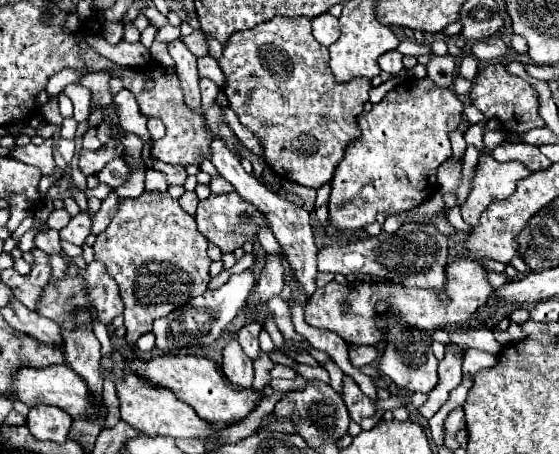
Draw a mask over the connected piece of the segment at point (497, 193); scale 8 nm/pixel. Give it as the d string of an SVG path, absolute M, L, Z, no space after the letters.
M484 130L484 150L480 152L480 160L478 160L478 166L474 168L474 174L470 178L472 182L472 188L468 192L468 198L464 200L464 204L460 206L462 210L462 218L470 224L470 226L478 226L480 222L480 214L496 200L496 202L502 202L506 198L510 198L516 190L516 182L530 176L530 170L526 166L522 166L520 162L496 162L490 152L486 150L492 150L494 146L498 146L500 142L504 140L504 134L502 130L496 130L496 132L490 132L490 130Z

